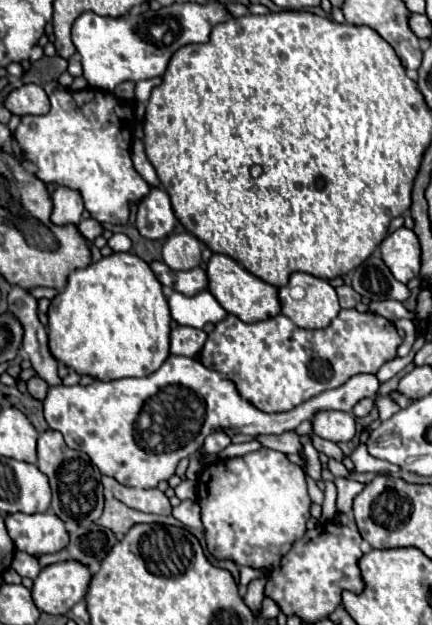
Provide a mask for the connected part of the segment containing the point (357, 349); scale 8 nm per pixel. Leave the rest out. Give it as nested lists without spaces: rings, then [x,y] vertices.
[[[341,309],[339,315],[325,329],[301,329],[285,315],[277,315],[259,323],[243,323],[235,315],[227,315],[227,319],[219,321],[209,333],[201,351],[201,363],[233,381],[239,395],[259,411],[281,413],[327,389],[343,385],[351,375],[377,373],[385,361],[397,355],[399,343],[401,337],[391,321],[369,311],[359,313],[357,309]]]

